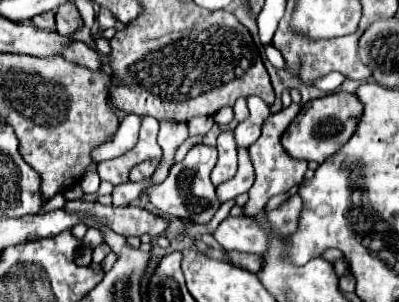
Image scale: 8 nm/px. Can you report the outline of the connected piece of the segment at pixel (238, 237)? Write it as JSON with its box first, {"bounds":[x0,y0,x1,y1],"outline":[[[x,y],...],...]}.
{"bounds":[214,216,268,254],"outline":[[[228,216],[226,220],[220,222],[218,230],[214,232],[214,238],[220,242],[220,246],[226,252],[238,250],[238,252],[262,254],[268,246],[266,232],[252,218],[232,218],[232,216]]]}

